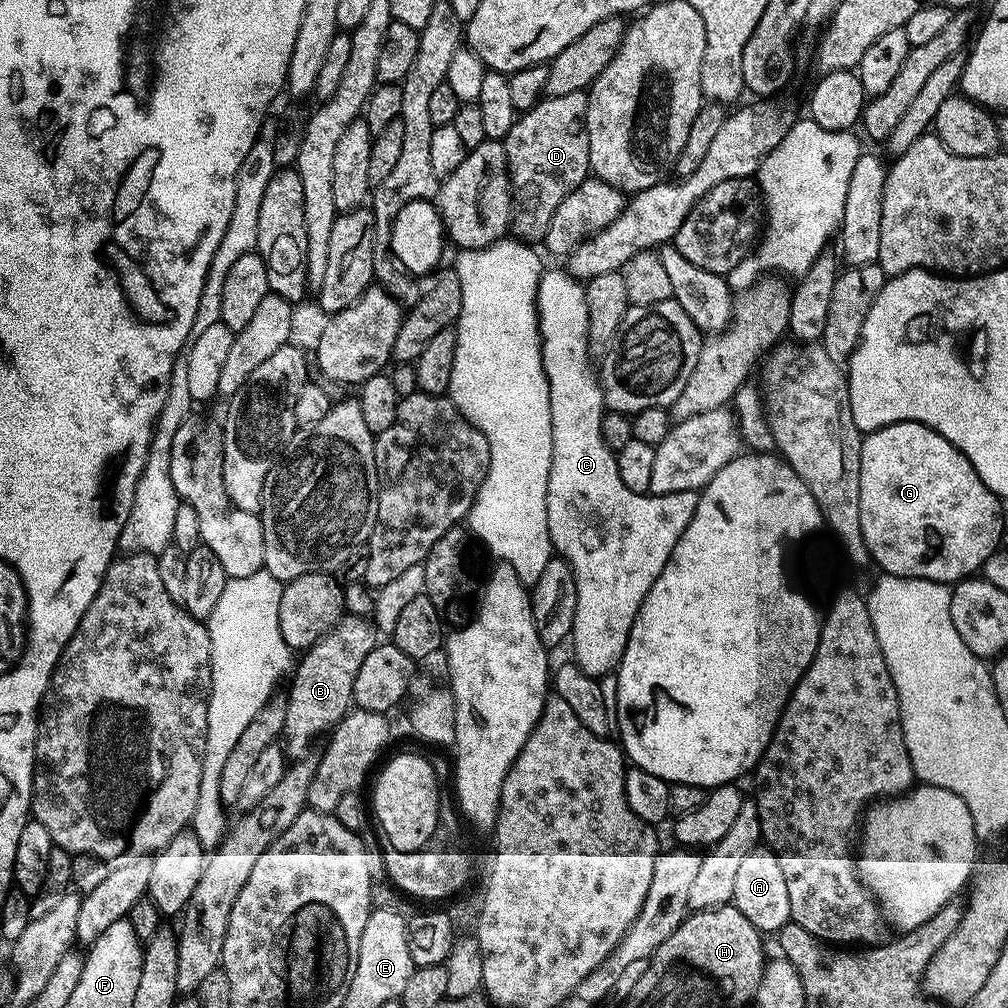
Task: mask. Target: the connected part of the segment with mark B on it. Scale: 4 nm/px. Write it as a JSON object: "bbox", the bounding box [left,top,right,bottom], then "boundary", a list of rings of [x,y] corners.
{"bbox":[282,615,378,757],"boundary":[[[345,615],[320,641],[308,647],[301,660],[299,657],[290,676],[292,685],[286,689],[288,701],[282,744],[289,757],[304,755],[320,735],[323,737],[348,715],[354,704],[354,678],[358,678],[366,654],[374,650],[377,642],[378,632],[371,619]]]}

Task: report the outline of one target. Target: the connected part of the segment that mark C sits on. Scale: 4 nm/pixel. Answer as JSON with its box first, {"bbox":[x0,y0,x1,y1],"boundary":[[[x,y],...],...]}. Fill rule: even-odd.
{"bbox":[536,270,698,678],"boundary":[[[566,270],[560,272],[545,271],[538,282],[536,291],[536,314],[540,317],[540,349],[542,350],[542,364],[544,373],[548,379],[548,389],[550,390],[550,422],[552,423],[552,461],[550,462],[550,478],[546,482],[546,526],[550,530],[552,547],[555,555],[559,559],[565,560],[574,574],[574,582],[578,590],[578,610],[574,610],[574,626],[570,637],[572,644],[571,659],[586,674],[597,678],[607,677],[615,673],[619,668],[621,660],[624,659],[626,642],[632,636],[632,627],[634,618],[639,614],[642,602],[650,594],[650,590],[656,587],[658,574],[664,572],[666,562],[672,556],[674,546],[678,546],[678,538],[690,526],[690,518],[696,509],[698,499],[696,492],[679,492],[678,494],[662,494],[654,496],[651,494],[641,494],[634,490],[626,490],[622,486],[622,478],[618,478],[618,462],[611,448],[604,443],[604,438],[600,434],[600,417],[605,411],[604,391],[600,385],[600,378],[597,369],[592,368],[594,363],[593,357],[588,350],[588,311],[586,310],[586,294],[584,293],[585,285],[576,277],[572,276]]]}

